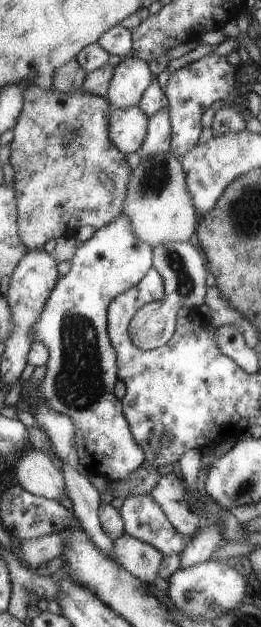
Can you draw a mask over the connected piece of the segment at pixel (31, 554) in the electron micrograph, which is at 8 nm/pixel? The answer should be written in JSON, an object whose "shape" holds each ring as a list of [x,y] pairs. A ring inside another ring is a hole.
{"shape":[[[58,532],[32,540],[24,540],[19,546],[21,558],[33,569],[42,567],[50,563],[52,559],[63,555],[64,548],[64,538]]]}

